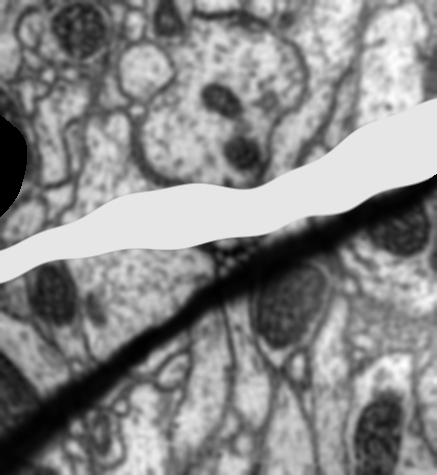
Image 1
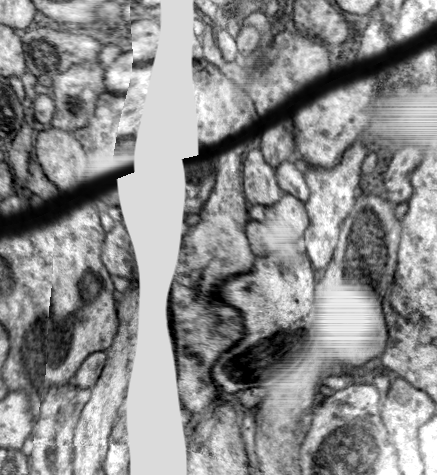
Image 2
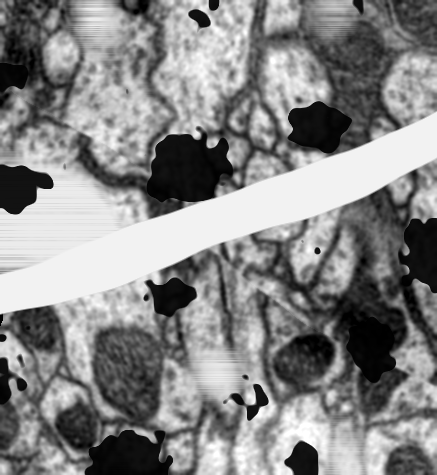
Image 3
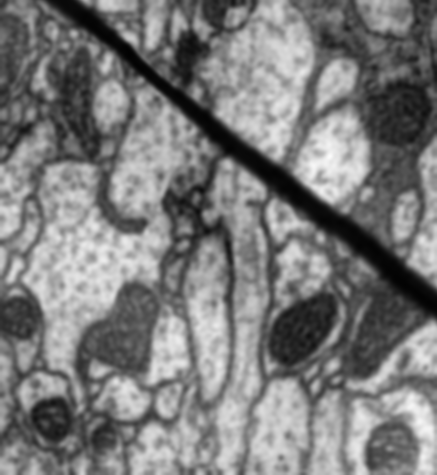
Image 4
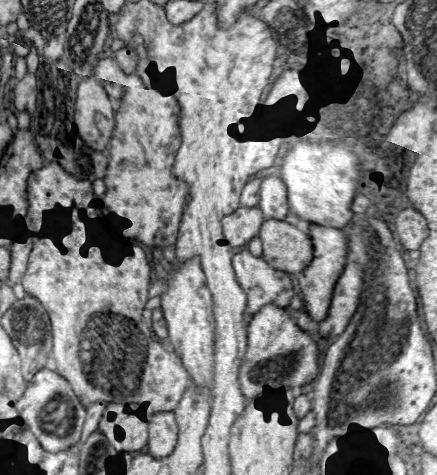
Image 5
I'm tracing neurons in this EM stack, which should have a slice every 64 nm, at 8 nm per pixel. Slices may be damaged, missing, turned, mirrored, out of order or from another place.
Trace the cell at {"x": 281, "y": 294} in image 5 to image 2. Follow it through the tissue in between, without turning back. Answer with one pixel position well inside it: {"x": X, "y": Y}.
{"x": 261, "y": 236}

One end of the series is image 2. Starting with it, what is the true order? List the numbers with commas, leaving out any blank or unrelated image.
2, 1, 4, 3, 5

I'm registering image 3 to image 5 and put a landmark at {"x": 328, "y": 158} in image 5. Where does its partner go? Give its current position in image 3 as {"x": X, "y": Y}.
{"x": 299, "y": 71}

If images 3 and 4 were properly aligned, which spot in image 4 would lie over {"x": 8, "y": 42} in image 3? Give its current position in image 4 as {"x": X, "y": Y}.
{"x": 64, "y": 71}

